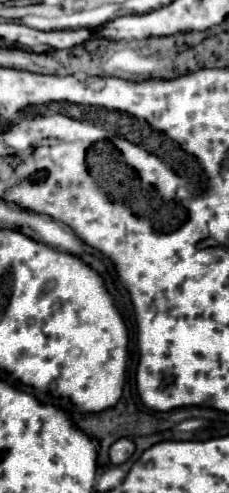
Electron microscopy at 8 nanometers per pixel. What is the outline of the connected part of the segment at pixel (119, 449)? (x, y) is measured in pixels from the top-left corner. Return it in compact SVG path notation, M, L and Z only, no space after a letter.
M121 438L121 440L117 440L117 442L109 448L109 460L111 460L111 464L119 466L119 464L123 464L133 452L135 452L135 444L133 444L131 440L127 440L127 438Z

